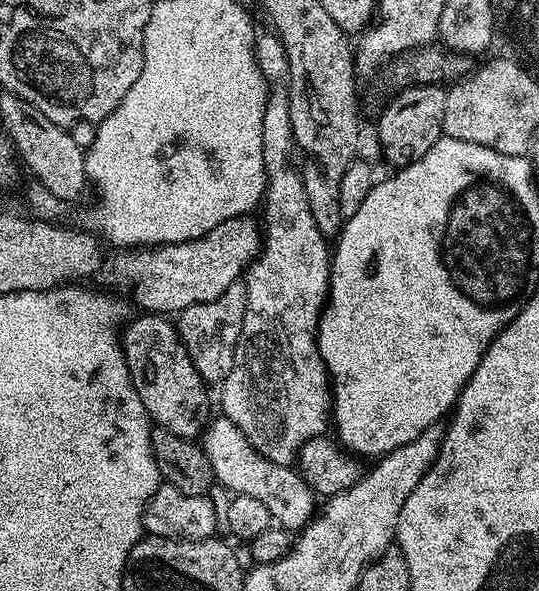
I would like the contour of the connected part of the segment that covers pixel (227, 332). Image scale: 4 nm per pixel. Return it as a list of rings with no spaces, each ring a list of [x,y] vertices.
[[[242,282],[228,286],[228,290],[224,290],[224,294],[220,294],[220,298],[212,298],[212,302],[193,304],[177,313],[178,337],[182,339],[182,344],[188,350],[196,370],[207,385],[221,385],[228,370],[232,370],[232,362],[236,354],[236,342],[240,338],[245,313],[246,285]]]

